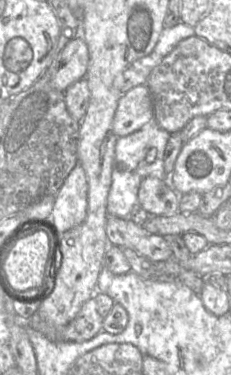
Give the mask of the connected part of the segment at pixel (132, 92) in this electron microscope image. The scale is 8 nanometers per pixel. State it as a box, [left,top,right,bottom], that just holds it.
[113,85,153,136]

